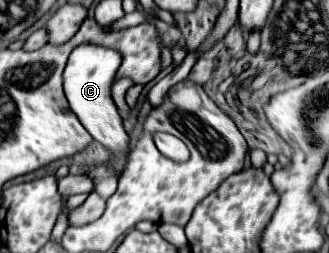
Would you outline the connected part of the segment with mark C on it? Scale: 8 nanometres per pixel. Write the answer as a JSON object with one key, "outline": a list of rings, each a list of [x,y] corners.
{"outline":[[[82,44],[71,52],[69,62],[65,66],[65,74],[63,74],[65,96],[69,100],[71,110],[79,116],[81,124],[87,128],[87,132],[97,142],[101,142],[103,146],[113,150],[115,156],[111,158],[111,162],[119,170],[125,166],[125,156],[121,156],[121,154],[129,146],[129,136],[123,128],[123,118],[111,98],[111,88],[117,78],[117,70],[119,70],[121,62],[123,62],[123,56],[115,48],[107,48],[99,44]]]}

